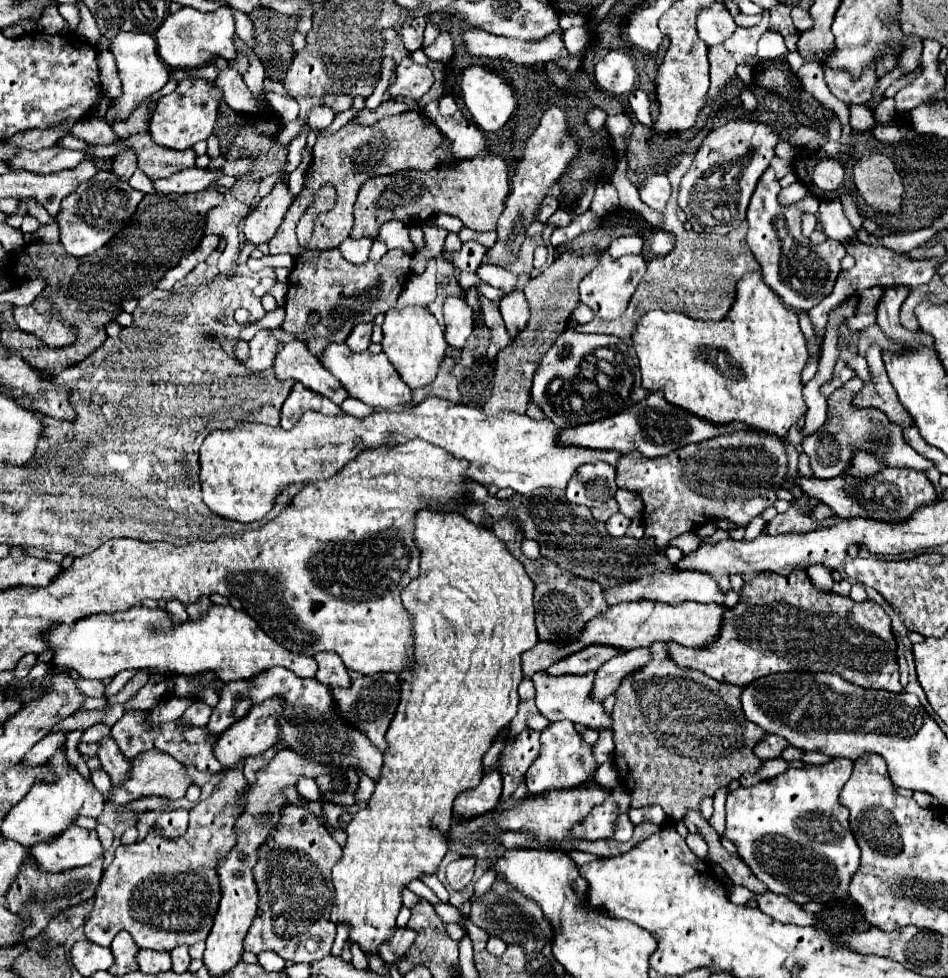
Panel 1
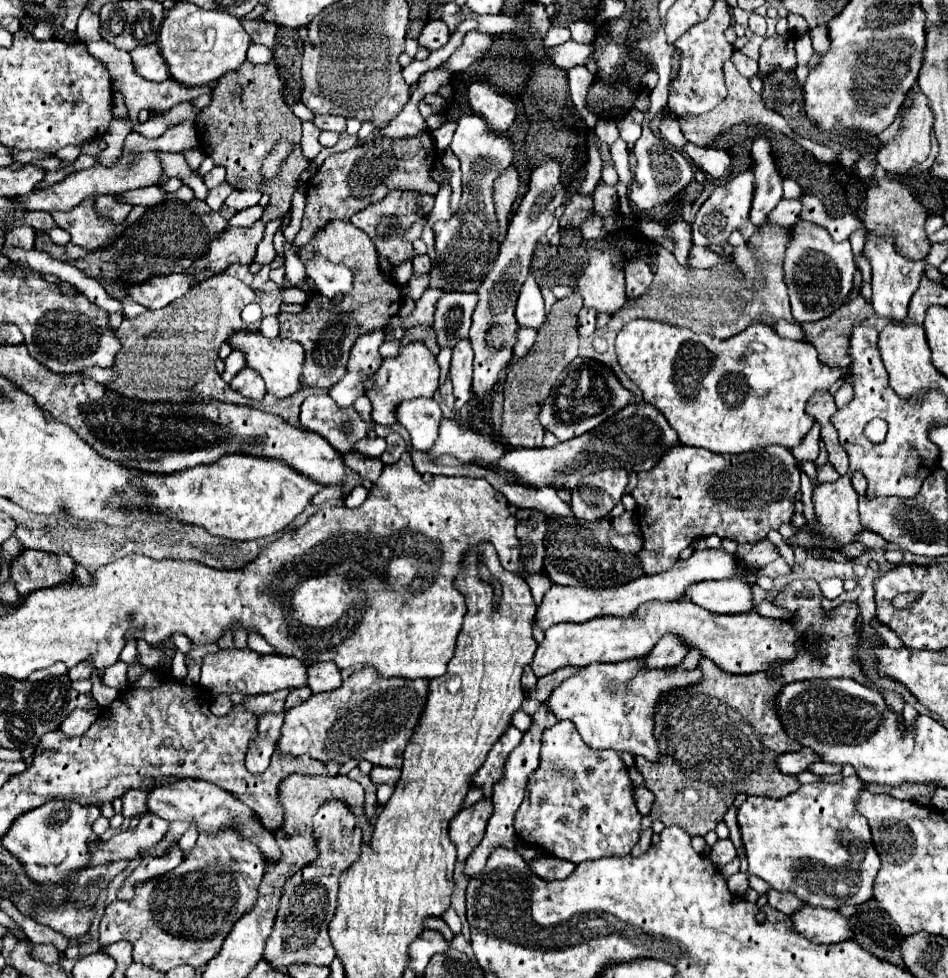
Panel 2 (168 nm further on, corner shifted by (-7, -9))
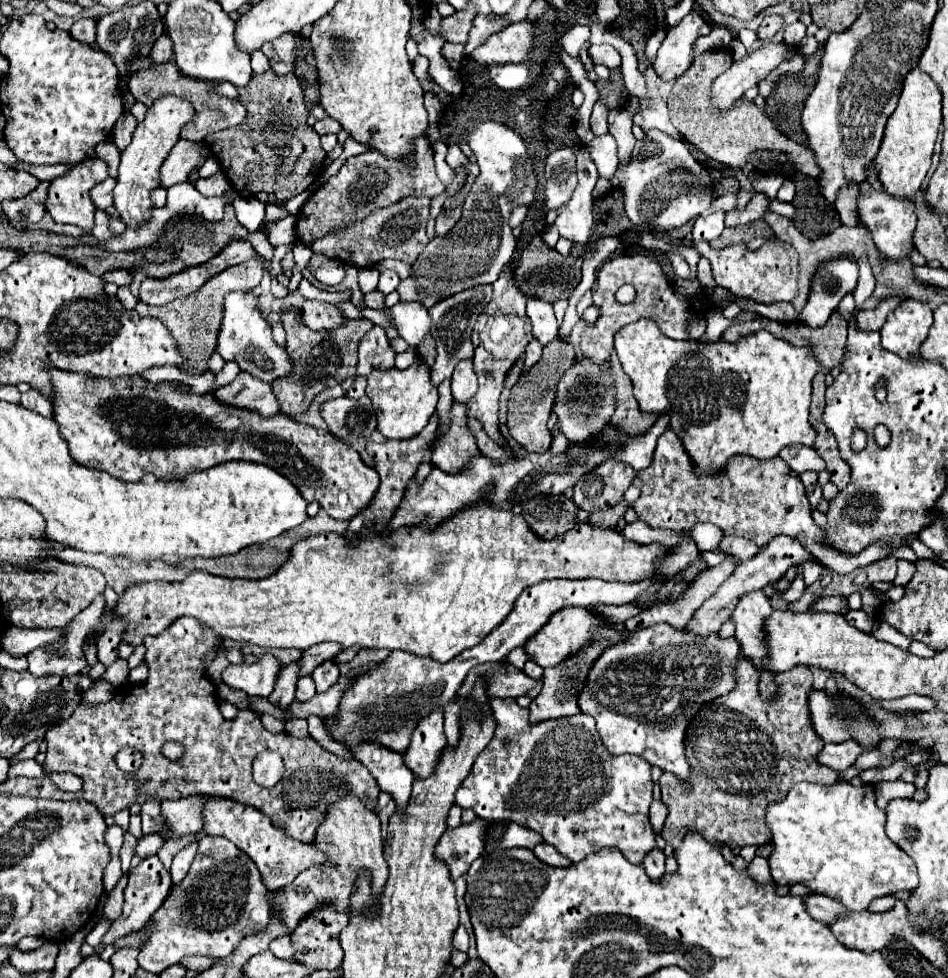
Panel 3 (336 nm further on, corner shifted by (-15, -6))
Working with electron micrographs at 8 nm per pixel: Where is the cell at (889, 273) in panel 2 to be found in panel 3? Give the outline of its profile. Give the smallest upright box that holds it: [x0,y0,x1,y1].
[858,189,916,259]

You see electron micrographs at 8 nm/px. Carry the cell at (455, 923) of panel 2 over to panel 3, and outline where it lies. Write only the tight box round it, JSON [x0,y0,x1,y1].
[454,925,468,951]

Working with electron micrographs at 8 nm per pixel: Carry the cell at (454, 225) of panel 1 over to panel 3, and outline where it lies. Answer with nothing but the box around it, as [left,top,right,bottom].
[398,121,538,309]

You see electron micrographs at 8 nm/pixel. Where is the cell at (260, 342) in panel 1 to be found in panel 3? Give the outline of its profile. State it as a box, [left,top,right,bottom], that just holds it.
[214,373,280,419]

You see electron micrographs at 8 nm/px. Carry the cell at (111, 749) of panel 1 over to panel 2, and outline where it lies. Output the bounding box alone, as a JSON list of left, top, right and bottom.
[122,790,148,818]

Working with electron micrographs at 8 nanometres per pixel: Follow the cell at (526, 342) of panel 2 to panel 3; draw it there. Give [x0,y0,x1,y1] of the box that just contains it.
[522,339,542,373]

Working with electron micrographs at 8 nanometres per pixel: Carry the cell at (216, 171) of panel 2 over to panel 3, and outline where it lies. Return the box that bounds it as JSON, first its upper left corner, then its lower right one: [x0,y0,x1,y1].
[194,173,230,197]

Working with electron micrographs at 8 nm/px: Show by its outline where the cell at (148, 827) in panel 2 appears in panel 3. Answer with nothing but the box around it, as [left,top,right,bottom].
[162,795,206,839]

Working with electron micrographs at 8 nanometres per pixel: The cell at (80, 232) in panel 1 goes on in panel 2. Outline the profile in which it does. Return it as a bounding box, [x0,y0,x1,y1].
[52,198,126,252]

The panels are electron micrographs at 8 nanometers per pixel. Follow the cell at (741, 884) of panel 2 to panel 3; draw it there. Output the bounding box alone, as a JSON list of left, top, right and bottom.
[768,781,918,911]

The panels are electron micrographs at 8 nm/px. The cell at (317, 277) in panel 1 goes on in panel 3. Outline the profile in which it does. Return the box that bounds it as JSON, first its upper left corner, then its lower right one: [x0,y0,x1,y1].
[272,309,372,417]

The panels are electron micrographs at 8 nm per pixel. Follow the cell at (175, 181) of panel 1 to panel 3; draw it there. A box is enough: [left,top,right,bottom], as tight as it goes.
[90,177,114,211]

